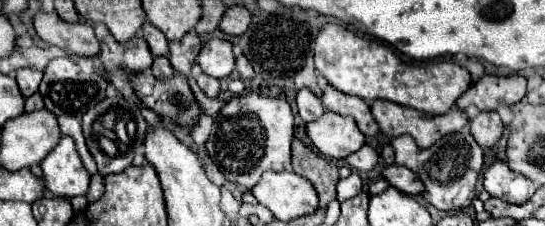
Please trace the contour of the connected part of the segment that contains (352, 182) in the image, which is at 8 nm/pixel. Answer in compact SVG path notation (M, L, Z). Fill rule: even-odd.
M351 173L347 179L341 179L341 181L337 183L337 201L341 203L341 201L345 201L345 199L351 199L353 195L361 193L361 189L363 189L361 177L359 177L357 173Z

